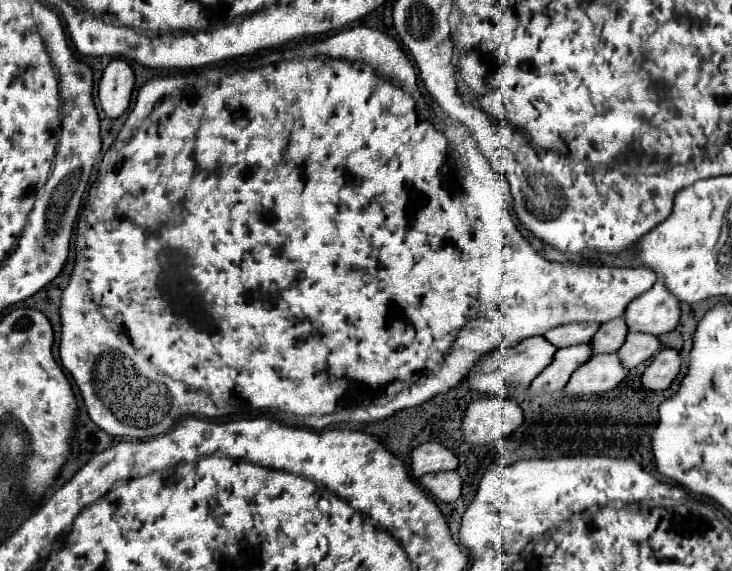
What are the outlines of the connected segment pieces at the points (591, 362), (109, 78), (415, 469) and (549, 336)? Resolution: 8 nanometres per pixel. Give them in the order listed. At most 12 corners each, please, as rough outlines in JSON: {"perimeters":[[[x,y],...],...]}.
{"perimeters":[[[617,354],[591,356],[565,390],[595,394],[615,388],[627,370]],[[113,60],[99,82],[99,104],[119,118],[131,102],[135,76]],[[437,442],[411,452],[411,474],[455,470],[459,460]],[[599,324],[557,326],[543,338],[557,348],[589,342]]]}

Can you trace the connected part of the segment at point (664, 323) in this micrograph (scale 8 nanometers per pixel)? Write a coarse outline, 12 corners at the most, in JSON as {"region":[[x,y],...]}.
{"region":[[655,282],[627,304],[627,332],[659,336],[677,326],[679,302]]}

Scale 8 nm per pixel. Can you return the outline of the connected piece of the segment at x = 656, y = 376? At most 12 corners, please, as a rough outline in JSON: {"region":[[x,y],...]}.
{"region":[[663,348],[641,376],[647,390],[665,390],[679,374],[679,352]]}

